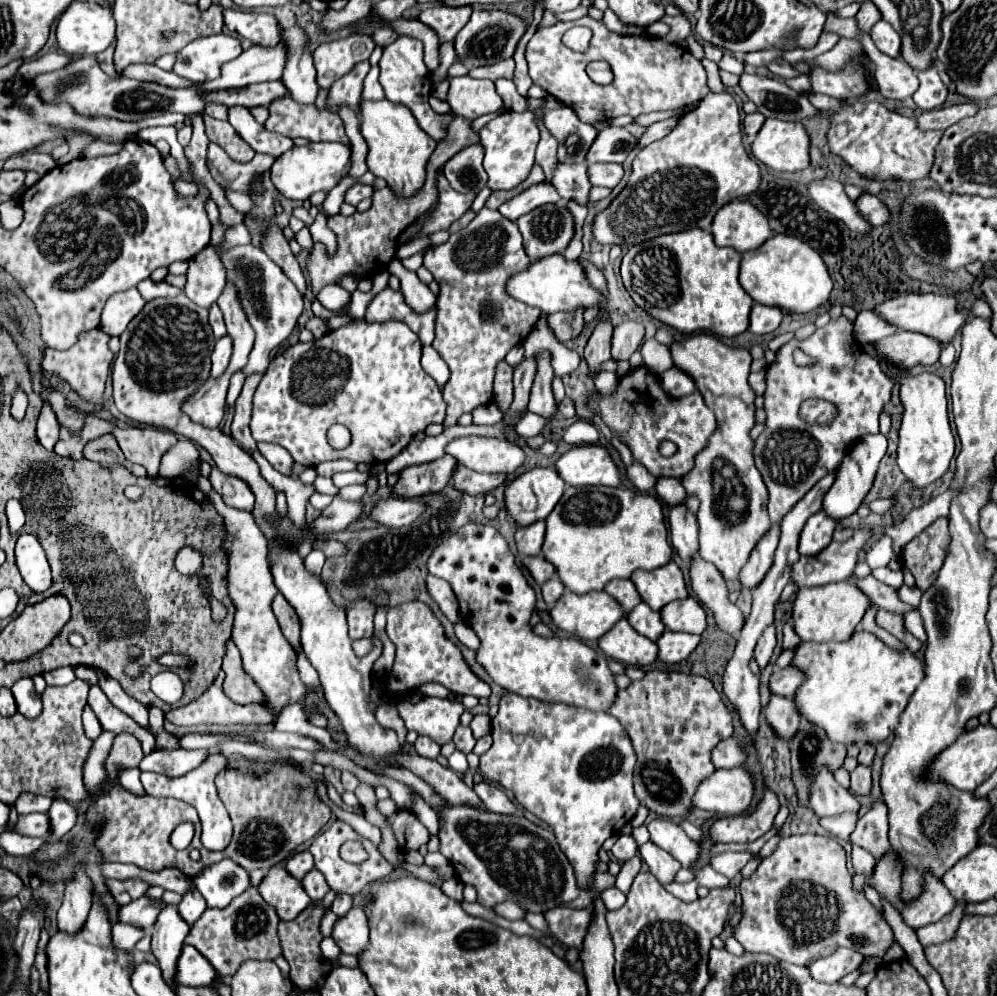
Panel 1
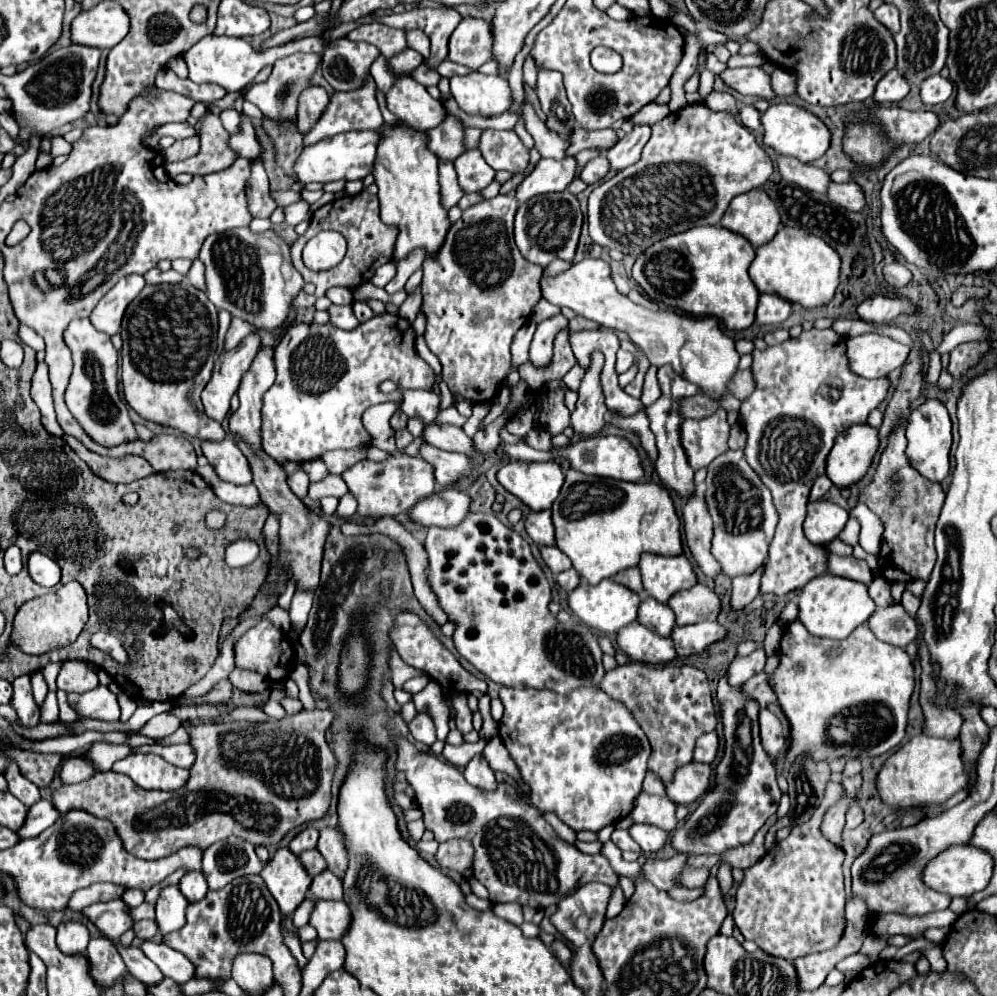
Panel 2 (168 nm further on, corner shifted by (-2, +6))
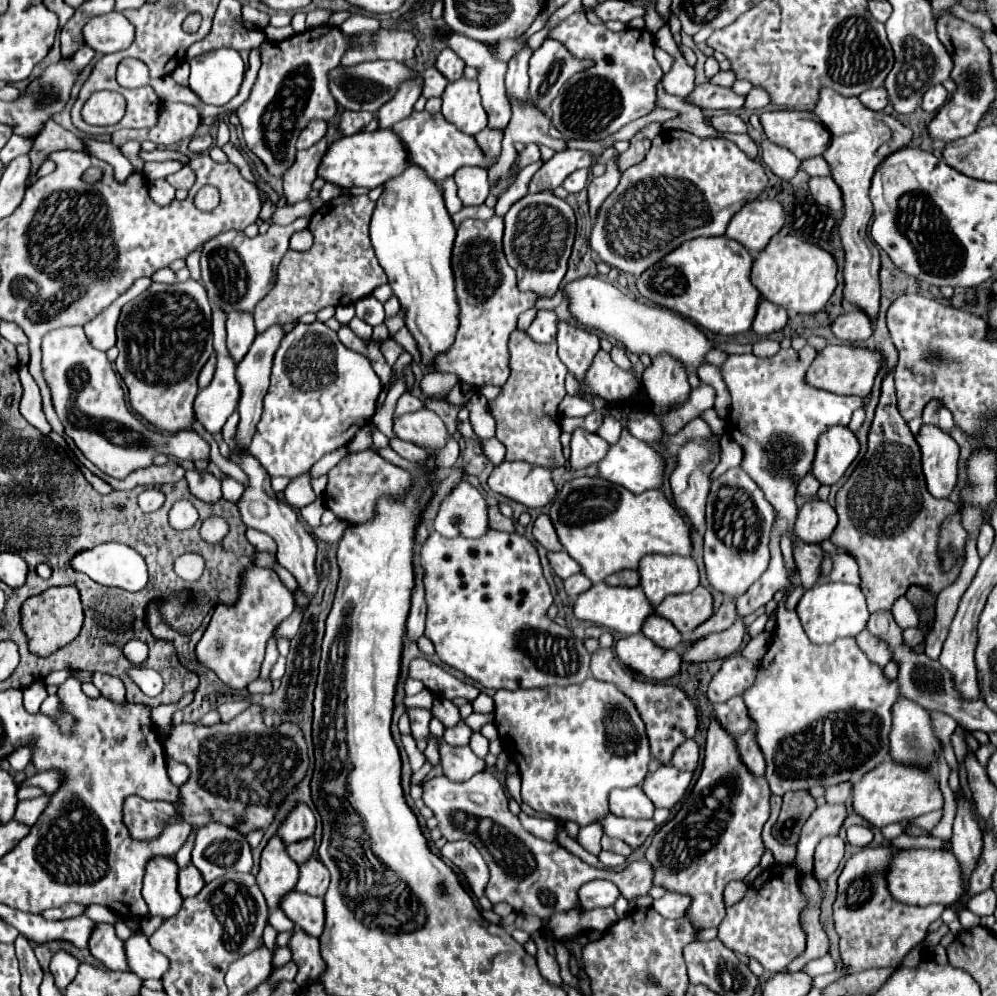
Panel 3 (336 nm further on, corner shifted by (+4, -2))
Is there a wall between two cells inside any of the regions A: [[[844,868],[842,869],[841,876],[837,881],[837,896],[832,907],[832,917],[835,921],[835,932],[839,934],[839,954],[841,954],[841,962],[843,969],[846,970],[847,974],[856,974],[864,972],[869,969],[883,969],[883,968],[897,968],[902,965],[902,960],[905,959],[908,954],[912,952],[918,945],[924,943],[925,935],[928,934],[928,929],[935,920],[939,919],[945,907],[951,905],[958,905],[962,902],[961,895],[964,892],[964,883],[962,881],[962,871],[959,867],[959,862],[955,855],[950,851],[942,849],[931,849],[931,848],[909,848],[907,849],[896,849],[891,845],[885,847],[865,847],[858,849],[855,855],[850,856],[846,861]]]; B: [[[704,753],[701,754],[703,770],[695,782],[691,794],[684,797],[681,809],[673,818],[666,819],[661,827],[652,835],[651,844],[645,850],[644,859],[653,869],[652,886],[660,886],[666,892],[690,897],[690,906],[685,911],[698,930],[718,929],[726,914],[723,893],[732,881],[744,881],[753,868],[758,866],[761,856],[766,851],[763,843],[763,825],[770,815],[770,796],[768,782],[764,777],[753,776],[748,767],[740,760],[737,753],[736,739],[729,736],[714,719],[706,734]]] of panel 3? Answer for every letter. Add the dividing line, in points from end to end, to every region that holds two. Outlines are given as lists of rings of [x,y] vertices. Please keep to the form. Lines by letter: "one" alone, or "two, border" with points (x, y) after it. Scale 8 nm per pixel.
A: two, border (896, 849), (888, 861), (884, 875), (891, 896), (907, 904), (941, 904), (944, 907)
B: one

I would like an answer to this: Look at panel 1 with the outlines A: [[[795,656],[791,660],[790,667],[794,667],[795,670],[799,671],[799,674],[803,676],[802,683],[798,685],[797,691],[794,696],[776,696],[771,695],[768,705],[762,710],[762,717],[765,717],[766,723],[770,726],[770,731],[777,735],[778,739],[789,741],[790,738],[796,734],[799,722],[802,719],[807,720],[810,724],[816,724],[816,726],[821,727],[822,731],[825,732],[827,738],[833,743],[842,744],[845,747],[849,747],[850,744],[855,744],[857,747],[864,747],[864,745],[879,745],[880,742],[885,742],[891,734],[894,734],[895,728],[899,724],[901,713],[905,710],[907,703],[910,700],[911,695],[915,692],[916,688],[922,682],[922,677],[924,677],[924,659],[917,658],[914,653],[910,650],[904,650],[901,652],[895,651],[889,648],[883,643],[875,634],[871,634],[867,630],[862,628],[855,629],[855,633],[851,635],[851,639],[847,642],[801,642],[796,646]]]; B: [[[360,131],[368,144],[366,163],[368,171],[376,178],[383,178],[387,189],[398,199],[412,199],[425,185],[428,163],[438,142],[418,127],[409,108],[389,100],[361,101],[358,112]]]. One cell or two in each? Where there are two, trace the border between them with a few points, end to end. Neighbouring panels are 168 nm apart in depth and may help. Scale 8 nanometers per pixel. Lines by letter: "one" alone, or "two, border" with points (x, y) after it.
A: two, border (793, 696), (793, 705), (802, 718)
B: one

